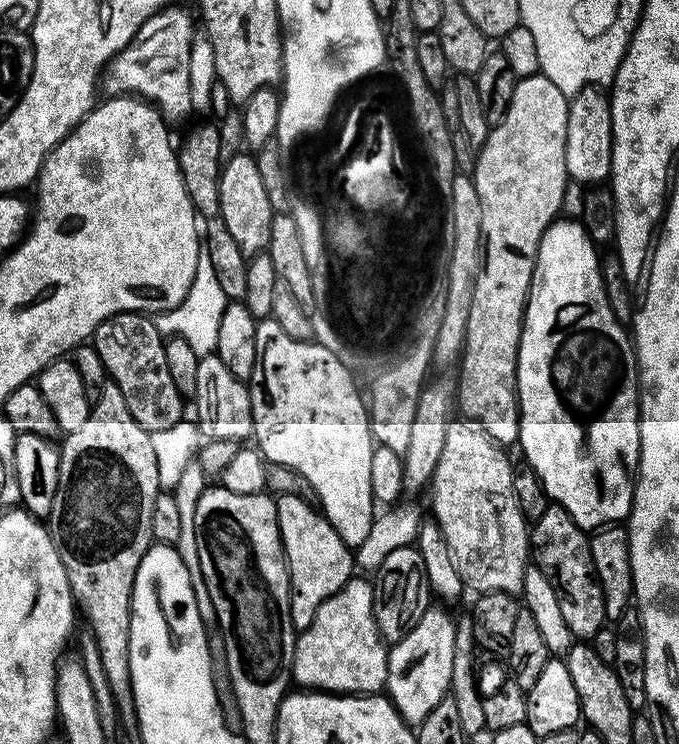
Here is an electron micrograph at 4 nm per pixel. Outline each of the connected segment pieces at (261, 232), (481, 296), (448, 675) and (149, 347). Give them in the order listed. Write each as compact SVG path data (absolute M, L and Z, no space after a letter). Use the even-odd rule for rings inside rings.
M241 150L234 158L223 164L220 170L219 191L220 214L238 250L248 258L255 256L257 252L265 251L270 242L270 226L274 213L262 183L262 174L258 174L255 155Z
M542 74L517 79L512 101L503 119L489 131L486 143L474 160L472 177L482 207L482 259L473 280L470 314L458 360L458 408L465 412L461 413L469 421L479 424L485 434L501 446L515 445L520 439L520 410L516 399L518 346L533 266L536 264L537 246L542 234L557 219L565 196L565 186L569 183L566 170L568 101L569 97L564 96L562 90L558 90L558 86L554 86L554 82Z
M425 607L424 617L406 634L406 638L395 641L388 649L388 683L386 695L392 705L398 710L398 714L409 726L419 726L442 702L442 698L449 695L452 686L452 671L454 670L454 638L456 637L456 622L450 615L447 616L440 608Z
M119 312L106 318L90 337L98 350L98 364L108 371L107 379L122 390L134 422L147 432L170 430L184 417L184 400L180 388L172 377L168 365L168 352L164 349L165 337L156 329L151 315L143 312Z

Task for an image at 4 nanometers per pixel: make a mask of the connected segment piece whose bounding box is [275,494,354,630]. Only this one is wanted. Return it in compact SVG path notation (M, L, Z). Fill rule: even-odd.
M280 494L275 497L280 540L288 560L288 577L292 583L292 626L303 630L314 622L318 606L333 596L343 584L353 579L353 549L338 538L338 530L324 517L323 511L308 505L303 496ZM316 511L316 512L315 512Z

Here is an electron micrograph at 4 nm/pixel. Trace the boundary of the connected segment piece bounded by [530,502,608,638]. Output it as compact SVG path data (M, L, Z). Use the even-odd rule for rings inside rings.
M549 503L540 512L536 524L534 520L530 528L530 560L535 568L542 570L542 574L552 572L552 568L548 568L552 560L556 560L556 564L564 560L564 564L560 564L560 572L568 572L568 568L572 568L572 576L564 576L564 580L550 580L550 586L554 586L554 594L558 594L558 607L562 610L566 626L570 626L571 631L576 628L592 628L593 638L608 620L602 586L594 570L594 558L590 554L589 533L580 528L576 532L580 540L576 540L576 536L568 536L568 528L573 528L576 524L572 515L568 512L564 516L552 516L552 512L561 512L563 508L558 503ZM560 532L564 532L564 548L584 548L584 556L580 556L580 552L564 552L564 556L560 556L560 552L552 552L552 548L560 548ZM544 548L548 548L548 552L544 552ZM580 564L584 564L584 568L580 568ZM560 584L564 584L564 588L560 588Z

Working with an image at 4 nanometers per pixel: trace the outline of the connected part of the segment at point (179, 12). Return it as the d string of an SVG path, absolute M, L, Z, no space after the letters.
M173 6L155 12L132 42L108 61L102 76L103 91L105 88L108 94L135 94L155 104L168 122L193 115L190 98L190 46L193 39L192 20L186 9Z

